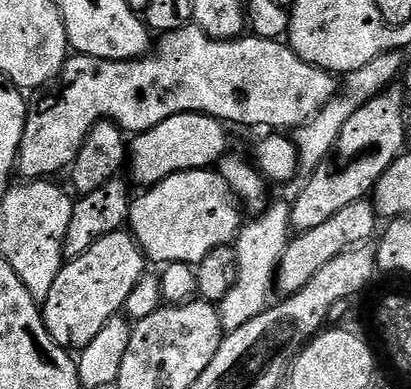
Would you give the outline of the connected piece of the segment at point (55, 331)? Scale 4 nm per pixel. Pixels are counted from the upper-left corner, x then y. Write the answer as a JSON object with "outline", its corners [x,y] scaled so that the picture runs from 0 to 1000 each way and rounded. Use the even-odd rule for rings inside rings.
{"outline":[[[294,586],[238,612],[200,658],[153,676],[122,756],[102,774],[107,830],[122,864],[158,895],[217,889],[265,823],[299,799],[307,761],[326,751],[326,730],[336,730],[350,702],[350,645],[309,589]]]}

